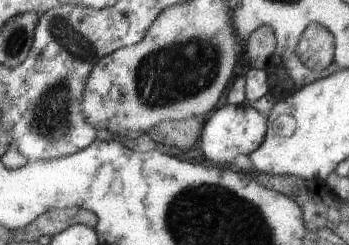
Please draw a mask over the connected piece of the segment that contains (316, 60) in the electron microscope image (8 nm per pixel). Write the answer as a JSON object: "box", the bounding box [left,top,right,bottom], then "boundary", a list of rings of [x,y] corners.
{"box":[295,24,333,67],"boundary":[[[309,24],[295,49],[305,66],[324,67],[332,62],[333,36],[319,24]]]}

